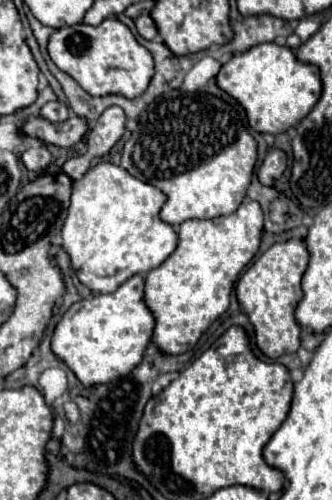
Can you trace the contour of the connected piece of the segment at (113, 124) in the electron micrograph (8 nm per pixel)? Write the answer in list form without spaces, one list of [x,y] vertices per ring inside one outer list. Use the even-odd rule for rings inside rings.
[[[118,107],[106,109],[100,115],[96,127],[86,137],[88,155],[104,157],[118,143],[118,139],[124,135],[124,131],[126,131],[124,121],[126,121],[126,115],[122,113],[122,109],[118,109]]]

